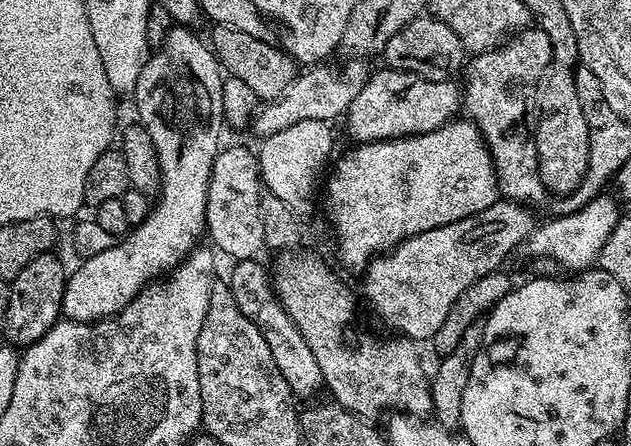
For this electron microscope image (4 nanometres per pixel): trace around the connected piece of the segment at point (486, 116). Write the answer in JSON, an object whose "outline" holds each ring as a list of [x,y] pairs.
{"outline":[[[530,25],[525,28],[524,31],[518,31],[516,35],[510,35],[504,43],[493,47],[489,51],[485,51],[481,55],[473,55],[471,62],[468,64],[467,70],[464,72],[465,83],[463,79],[463,111],[466,116],[473,122],[479,130],[481,130],[481,136],[485,139],[485,146],[489,148],[489,156],[493,158],[493,164],[497,170],[497,190],[506,200],[515,203],[524,203],[526,207],[530,209],[537,209],[537,206],[547,198],[547,192],[543,181],[541,180],[541,174],[539,173],[539,161],[537,160],[537,146],[533,140],[533,133],[535,130],[534,124],[531,122],[531,111],[529,115],[529,102],[536,100],[539,95],[539,88],[546,78],[547,72],[550,70],[553,62],[553,50],[551,49],[551,37],[547,37],[547,33],[543,33],[543,29],[536,25]]]}

